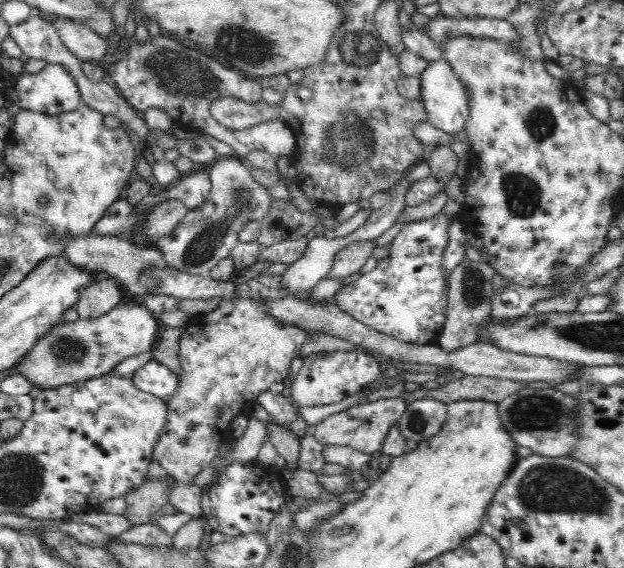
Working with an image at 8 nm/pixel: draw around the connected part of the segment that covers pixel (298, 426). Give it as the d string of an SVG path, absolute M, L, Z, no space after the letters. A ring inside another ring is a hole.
M267 390L261 391L257 395L257 401L272 417L275 424L290 430L298 438L305 437L305 435L314 435L315 426L309 426L305 422L305 419L289 402L289 397L284 397L282 394L273 394L270 390Z

